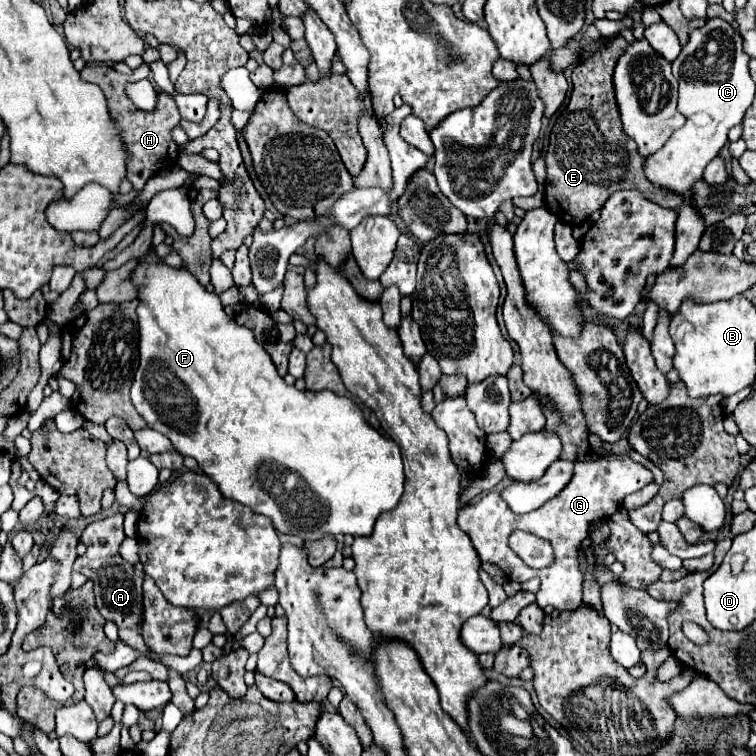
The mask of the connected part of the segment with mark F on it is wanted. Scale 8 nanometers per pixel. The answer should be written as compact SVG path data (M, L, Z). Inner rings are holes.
M154 251L138 259L138 267L132 273L132 281L140 287L140 305L138 305L138 325L140 325L140 367L136 371L134 383L132 383L132 403L136 411L146 419L148 427L160 431L166 435L174 449L182 455L194 457L198 461L198 467L202 473L206 473L222 491L222 497L238 501L242 505L248 505L254 513L266 515L272 519L276 531L286 535L298 535L302 541L320 541L324 537L336 537L336 535L352 535L352 537L368 537L374 529L374 523L382 511L394 509L402 497L404 491L404 465L402 465L402 451L400 447L390 439L380 435L376 429L372 429L364 417L362 411L354 405L352 399L340 397L328 389L324 391L298 391L294 385L286 385L286 381L276 373L276 367L272 365L272 359L268 357L266 349L256 343L252 331L248 327L238 325L232 317L224 313L224 307L220 299L198 285L196 277L184 269L168 267L164 261L160 261ZM288 475L296 475L294 485L286 485Z

